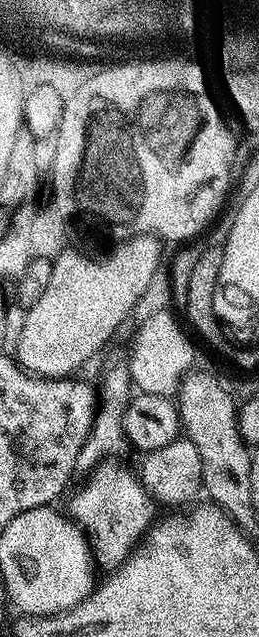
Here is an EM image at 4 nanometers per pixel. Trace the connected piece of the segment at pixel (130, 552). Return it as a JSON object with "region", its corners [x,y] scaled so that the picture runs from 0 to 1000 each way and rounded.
{"region":[[[440,724],[382,727],[328,747],[332,760],[270,783],[263,808],[328,835],[363,884],[382,892],[452,893],[521,870],[525,860],[552,851],[568,835],[579,834],[587,823],[598,819],[595,796],[602,797],[602,790],[521,741],[514,746],[494,735],[425,725]]]}

